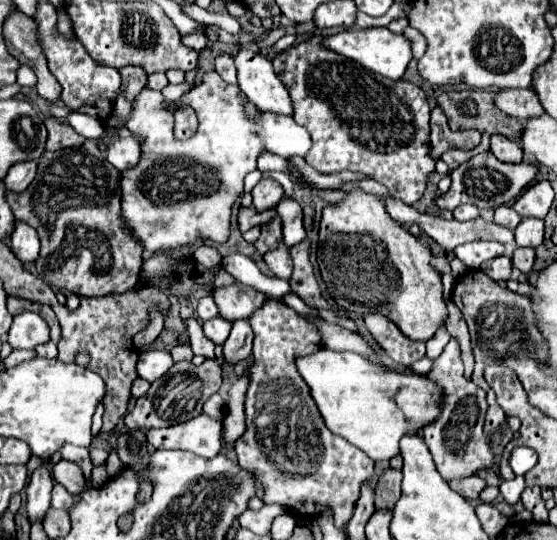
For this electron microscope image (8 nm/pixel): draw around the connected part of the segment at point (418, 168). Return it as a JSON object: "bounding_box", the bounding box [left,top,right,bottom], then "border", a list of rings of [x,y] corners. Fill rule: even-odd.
{"bounding_box":[273,36,435,204],"border":[[[313,36],[311,40],[301,42],[273,58],[275,74],[285,84],[293,102],[293,120],[303,126],[313,140],[311,150],[305,154],[305,162],[319,172],[363,172],[385,184],[397,200],[405,204],[417,202],[425,192],[427,174],[435,172],[435,160],[429,154],[431,110],[425,92],[411,82],[393,82],[389,78],[367,72],[365,68],[359,68],[359,64],[335,52],[325,52],[319,48],[319,40],[321,36]]]}

